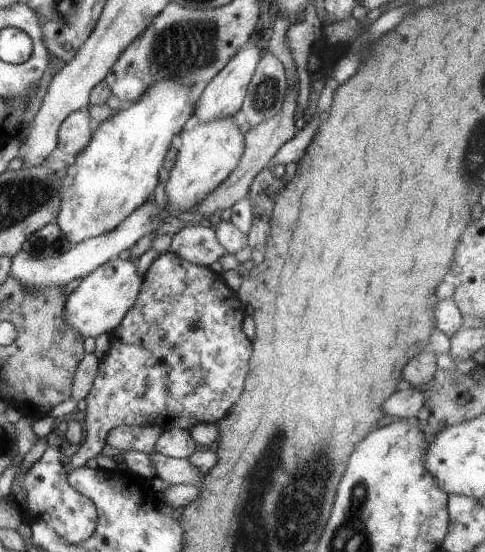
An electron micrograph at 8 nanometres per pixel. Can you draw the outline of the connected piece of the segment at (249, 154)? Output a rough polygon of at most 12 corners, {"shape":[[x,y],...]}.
{"shape":[[298,84],[280,110],[243,134],[232,172],[190,211],[208,218],[247,196],[278,148],[297,133]]}

